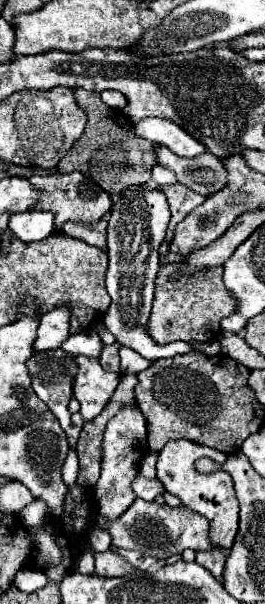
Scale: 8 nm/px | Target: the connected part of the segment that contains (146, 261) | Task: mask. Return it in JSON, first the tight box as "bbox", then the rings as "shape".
{"bbox":[103,186,191,360],"shape":[[[127,186],[111,208],[109,228],[107,228],[107,254],[109,254],[107,292],[111,296],[111,306],[103,316],[103,322],[121,346],[139,352],[147,360],[159,360],[191,352],[191,346],[187,342],[161,346],[155,340],[151,340],[147,332],[147,322],[153,302],[153,282],[161,268],[159,246],[165,240],[167,224],[169,224],[169,202],[165,200],[165,194],[161,190],[145,186]]]}

